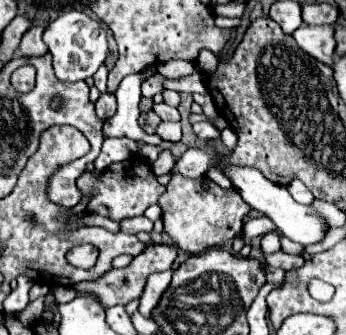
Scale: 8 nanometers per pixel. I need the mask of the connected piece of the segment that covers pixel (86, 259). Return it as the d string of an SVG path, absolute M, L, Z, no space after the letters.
M74 247L70 253L68 253L68 261L74 265L74 267L82 267L82 269L90 269L94 265L94 249L92 247Z

